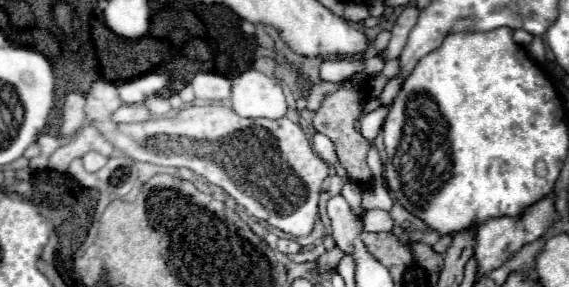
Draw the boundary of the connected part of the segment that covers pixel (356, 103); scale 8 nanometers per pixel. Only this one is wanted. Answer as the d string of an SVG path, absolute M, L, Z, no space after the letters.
M340 87L338 91L330 93L324 97L318 113L314 115L314 127L316 131L324 133L326 137L332 139L332 143L336 145L336 155L338 161L342 163L342 167L348 171L348 175L352 179L356 179L358 183L372 183L372 173L366 165L366 151L368 151L368 141L354 129L354 123L364 107L366 101L366 93L358 87Z

